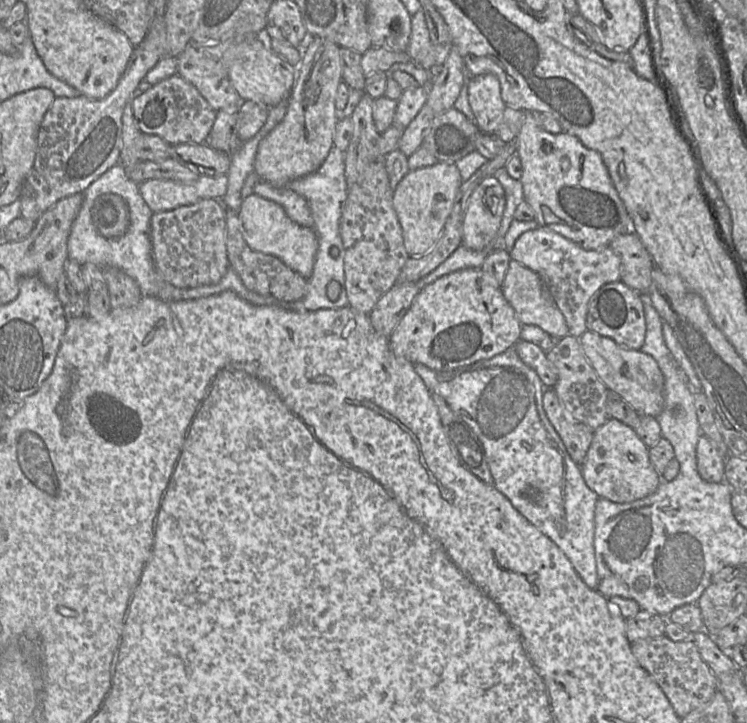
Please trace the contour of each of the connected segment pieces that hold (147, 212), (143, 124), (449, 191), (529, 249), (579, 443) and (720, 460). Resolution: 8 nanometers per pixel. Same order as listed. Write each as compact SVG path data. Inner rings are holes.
M120 164L113 166L83 192L83 203L68 238L69 259L77 261L81 266L92 263L101 269L117 268L136 281L140 288L141 298L151 296L160 299L161 295L164 295L164 283L167 282L157 273L153 262L150 239L150 221L153 213L139 192L139 185L127 176L124 167ZM108 193L121 196L129 210L129 226L126 232L117 238L106 238L101 235L92 218L92 209L96 199Z
M178 73L151 86L146 91L138 92L131 100L131 106L139 130L145 134L157 135L170 145L205 142L217 115L217 111L210 106L198 89Z
M436 162L431 166L410 170L397 184L393 193L393 207L410 257L426 253L437 242L462 183L455 163Z
M541 226L521 234L509 254L511 260L540 276L565 317L569 335L577 338L587 331L586 319L591 297L604 285L620 281L621 259L609 246L585 250Z
M553 388L543 394L543 409L550 423L560 436L571 459L582 466L595 430L576 421L563 407Z
M704 434L699 437L697 445L697 469L701 478L710 483L725 481L726 457Z

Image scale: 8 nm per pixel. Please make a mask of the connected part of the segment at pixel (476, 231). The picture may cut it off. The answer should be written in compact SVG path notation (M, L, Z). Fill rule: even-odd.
M494 175L478 184L469 198L463 220L463 246L481 250L496 240L505 201L505 191Z

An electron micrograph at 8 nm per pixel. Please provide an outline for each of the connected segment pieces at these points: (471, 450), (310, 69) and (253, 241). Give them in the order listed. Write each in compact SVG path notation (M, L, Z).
M432 394L432 397L454 455L468 471L484 483L493 485L494 480L485 451L477 435L460 416L451 410L442 396Z
M310 36L306 41L296 70L296 82L288 99L287 112L258 146L254 172L261 181L286 186L316 171L334 146L334 131L338 122L335 98L342 82L339 49L336 43L317 36Z
M255 193L242 200L237 212L243 238L251 249L279 258L289 268L306 279L311 276L318 249L318 237L313 228L299 225L287 215L281 205Z

